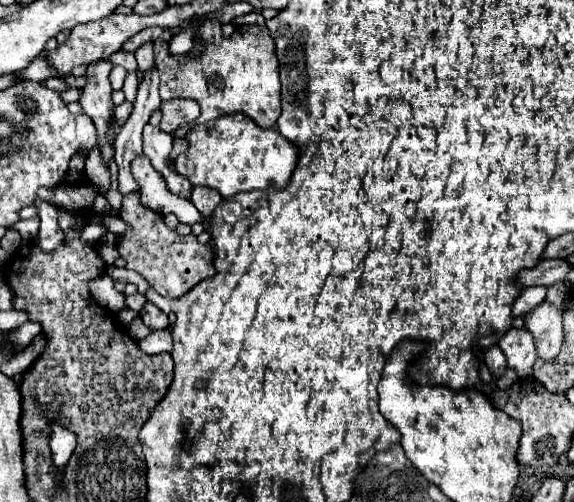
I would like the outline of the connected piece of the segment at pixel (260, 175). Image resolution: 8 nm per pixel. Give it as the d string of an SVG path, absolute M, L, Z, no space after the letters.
M243 113L223 115L215 121L207 121L205 125L195 125L187 131L187 141L189 141L189 149L175 159L177 171L183 177L187 177L193 185L211 187L211 189L219 191L225 199L233 197L235 193L241 193L241 191L253 191L253 189L269 187L271 183L279 189L285 187L289 183L291 173L293 173L297 159L299 159L299 149L295 143L285 139L277 129L261 129L255 121L251 121Z

